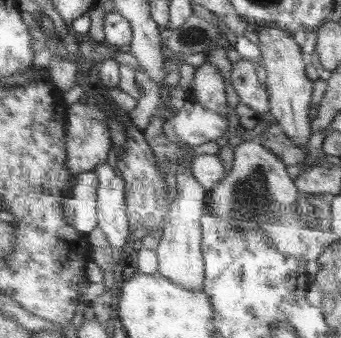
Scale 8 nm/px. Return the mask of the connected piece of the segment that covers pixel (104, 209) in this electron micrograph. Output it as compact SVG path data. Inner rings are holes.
M100 163L93 169L97 175L97 227L103 230L116 258L128 247L127 204L124 179L117 177L109 164Z

